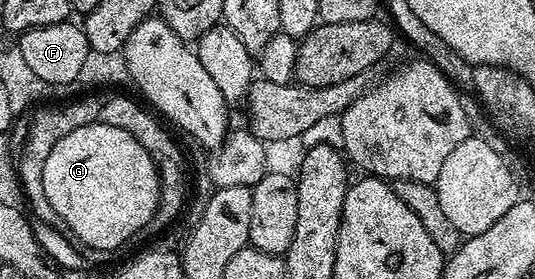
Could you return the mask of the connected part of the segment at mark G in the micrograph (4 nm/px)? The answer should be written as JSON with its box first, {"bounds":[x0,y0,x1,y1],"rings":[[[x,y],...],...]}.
{"bounds":[42,124,159,252],"rings":[[[86,124],[65,134],[45,158],[42,180],[49,206],[65,218],[83,245],[99,252],[111,252],[130,241],[159,205],[159,171],[153,158],[129,130],[108,124]]]}

